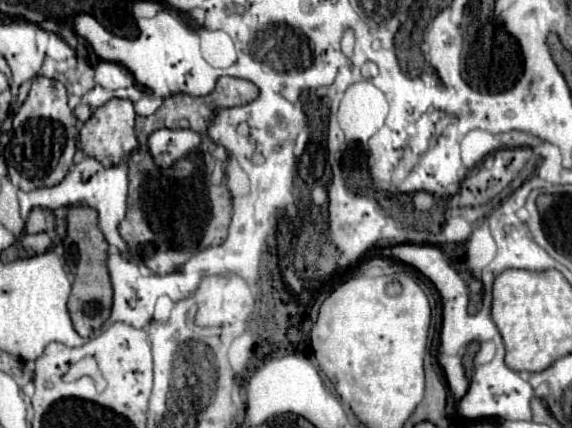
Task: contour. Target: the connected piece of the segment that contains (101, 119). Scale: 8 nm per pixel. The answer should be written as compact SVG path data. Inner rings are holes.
M113 98L113 100L105 102L103 106L99 106L91 114L91 118L83 124L81 134L79 134L79 142L81 142L81 150L87 156L99 160L103 166L115 166L115 164L119 164L127 152L131 152L131 150L137 148L133 102L131 100Z

